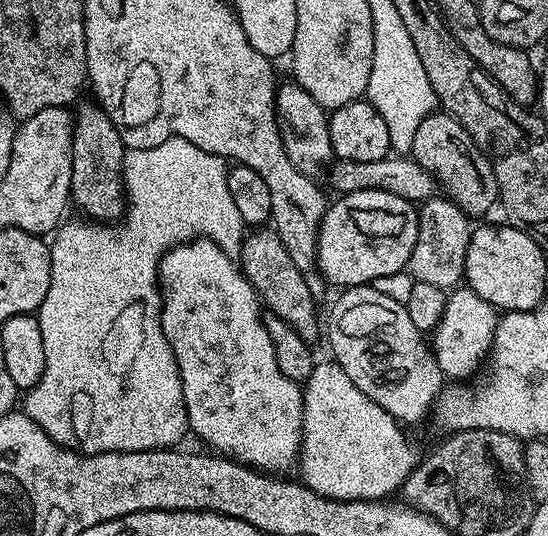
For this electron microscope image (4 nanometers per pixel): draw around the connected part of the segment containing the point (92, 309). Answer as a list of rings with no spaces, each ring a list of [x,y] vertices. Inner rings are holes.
[[[173,136],[168,142],[160,142],[160,146],[152,146],[151,148],[131,148],[122,157],[122,183],[124,185],[124,219],[117,226],[111,226],[106,222],[91,222],[86,218],[77,218],[69,224],[69,222],[63,223],[61,227],[53,233],[52,239],[49,241],[50,246],[50,289],[48,294],[44,298],[44,302],[39,306],[37,310],[38,321],[40,322],[40,335],[44,337],[44,374],[40,378],[40,382],[36,387],[29,389],[25,393],[26,405],[24,405],[24,411],[27,416],[30,416],[39,426],[44,430],[44,434],[48,434],[48,438],[52,438],[63,448],[73,448],[76,452],[83,454],[97,454],[100,452],[150,452],[153,448],[165,448],[167,450],[173,449],[182,440],[182,435],[187,435],[188,425],[186,422],[186,402],[184,400],[184,390],[182,389],[182,382],[180,380],[180,370],[178,369],[178,363],[174,357],[174,350],[164,330],[162,329],[162,294],[160,291],[160,281],[158,279],[158,267],[162,261],[162,257],[170,251],[171,248],[176,247],[177,244],[186,244],[189,240],[211,240],[216,242],[216,246],[223,248],[225,252],[231,254],[241,253],[244,248],[244,237],[247,235],[248,227],[241,220],[241,214],[236,208],[236,203],[233,202],[232,194],[229,192],[229,178],[228,164],[223,157],[213,156],[208,154],[208,150],[200,150],[200,146],[196,146],[192,142],[188,142],[184,138],[179,136]]]

